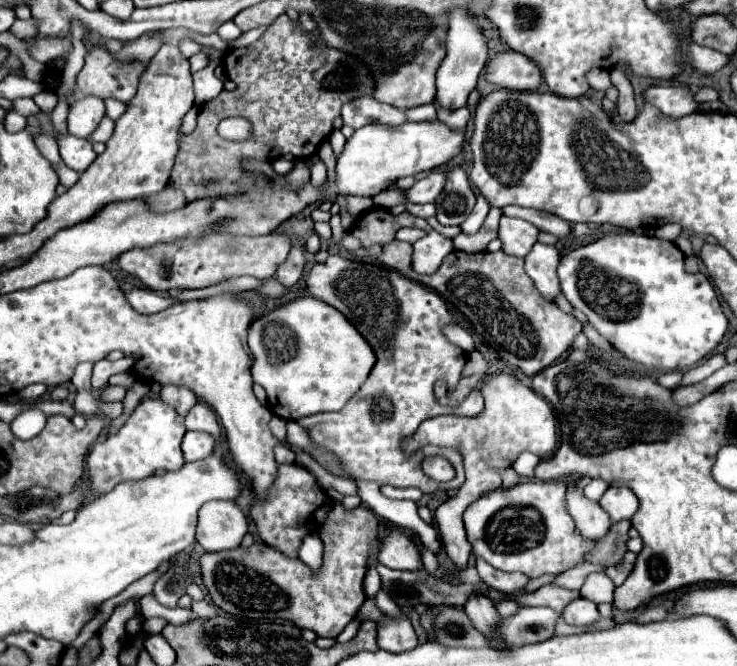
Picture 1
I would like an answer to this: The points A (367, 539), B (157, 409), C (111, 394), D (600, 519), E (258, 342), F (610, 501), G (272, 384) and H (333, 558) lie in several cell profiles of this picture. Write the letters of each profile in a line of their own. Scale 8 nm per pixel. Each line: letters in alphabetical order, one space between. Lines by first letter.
A H
B
C
D
E G
F

